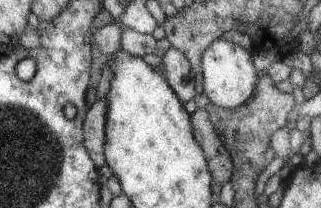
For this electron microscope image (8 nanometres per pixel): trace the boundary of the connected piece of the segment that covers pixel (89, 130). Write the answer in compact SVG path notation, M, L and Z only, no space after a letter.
M104 98L95 99L85 113L82 131L82 145L97 168L104 165L104 111L106 111Z

